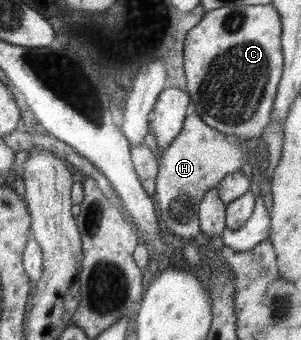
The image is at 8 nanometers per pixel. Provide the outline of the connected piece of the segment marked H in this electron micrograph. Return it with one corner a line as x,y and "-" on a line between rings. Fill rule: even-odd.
199,114
186,116
179,135
171,142
159,159
156,177
156,192
153,198
159,203
162,223
173,231
174,235
194,238
200,233
199,211
203,196
218,187
219,182
230,173
241,171
244,163
252,159
262,163
268,159
267,145
260,139
240,140
213,129

